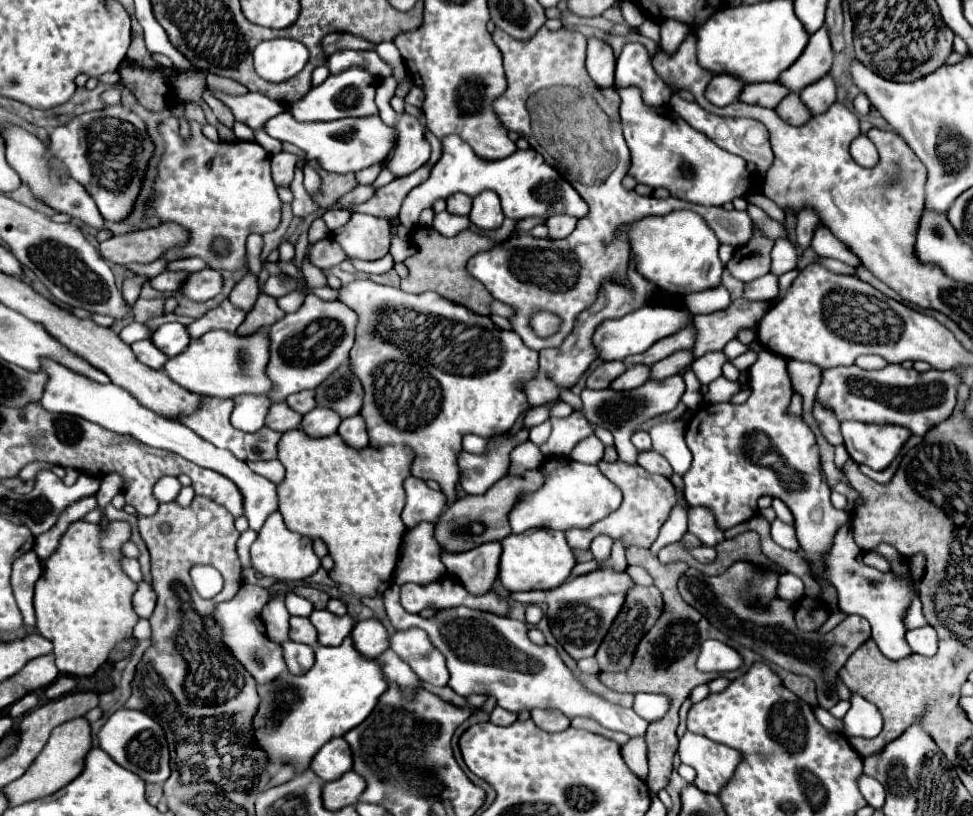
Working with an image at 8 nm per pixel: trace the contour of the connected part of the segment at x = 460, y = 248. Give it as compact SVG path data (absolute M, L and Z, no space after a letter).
M423 228L423 230L427 230L427 236L413 236L411 234L411 242L417 246L417 254L405 260L405 266L409 268L409 276L401 280L401 290L413 292L413 294L433 290L433 292L441 294L443 298L449 298L451 302L459 302L461 306L469 306L469 310L473 310L475 314L489 316L489 304L493 302L493 298L481 282L477 282L475 278L471 278L467 274L465 262L471 256L493 248L495 242L491 242L489 238L479 236L471 230L463 230L453 238L445 238L433 228Z

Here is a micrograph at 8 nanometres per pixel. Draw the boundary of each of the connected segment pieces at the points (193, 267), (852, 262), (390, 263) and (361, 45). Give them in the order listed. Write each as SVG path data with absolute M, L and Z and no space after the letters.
M185 258L185 260L175 260L169 262L167 266L169 270L187 270L187 272L197 272L197 270L205 270L209 268L201 258Z
M819 226L813 234L813 240L811 240L811 248L817 256L825 256L825 258L835 258L835 260L841 260L849 266L857 266L859 264L859 258L855 254L851 254L827 228Z
M390 253L376 261L352 259L351 262L358 271L366 272L368 274L383 274L391 270L395 264Z
M327 34L321 40L321 48L325 56L331 56L337 50L373 50L375 44L351 34Z

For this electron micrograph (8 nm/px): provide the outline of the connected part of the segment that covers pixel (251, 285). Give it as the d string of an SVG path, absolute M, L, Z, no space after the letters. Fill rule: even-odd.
M247 274L231 292L229 300L233 300L233 306L237 306L239 310L249 312L255 306L255 300L259 296L259 288L257 288L257 276Z

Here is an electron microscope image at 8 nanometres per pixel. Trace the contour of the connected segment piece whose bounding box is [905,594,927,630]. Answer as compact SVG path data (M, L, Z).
M915 594L913 596L913 602L911 602L911 608L905 612L905 628L907 630L913 630L915 626L925 626L927 622L925 622L925 618L923 618L923 614L921 614L921 600L919 600L919 596Z

